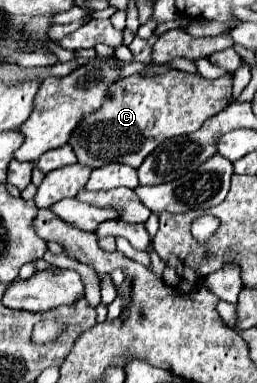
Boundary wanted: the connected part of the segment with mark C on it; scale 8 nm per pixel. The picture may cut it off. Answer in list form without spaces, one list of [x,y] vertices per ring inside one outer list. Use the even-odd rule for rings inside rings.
[[[169,69],[161,75],[135,73],[129,77],[123,77],[113,89],[113,99],[107,101],[107,105],[103,105],[101,111],[87,117],[87,121],[83,121],[83,125],[79,125],[79,129],[75,129],[75,133],[71,137],[71,147],[73,147],[79,163],[91,165],[91,169],[103,167],[103,165],[115,163],[115,161],[131,165],[131,167],[139,167],[145,161],[145,157],[155,147],[159,147],[165,139],[189,135],[189,133],[197,131],[205,123],[205,119],[217,115],[231,103],[233,103],[233,75],[231,73],[227,73],[219,79],[205,79],[199,73],[187,73],[187,71],[179,71],[179,69]]]

